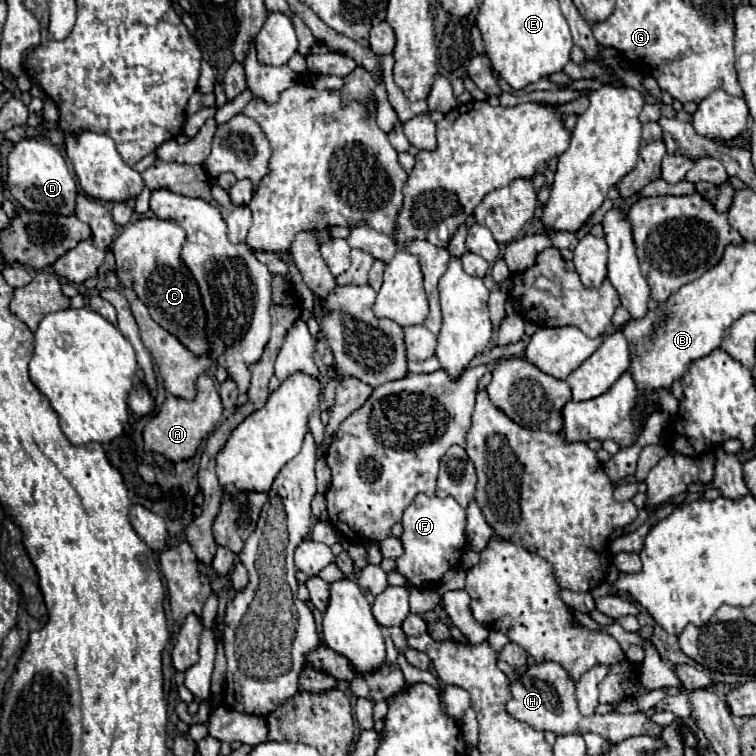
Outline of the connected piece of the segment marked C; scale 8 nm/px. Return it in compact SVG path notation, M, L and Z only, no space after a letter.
M139 218L123 228L113 242L113 254L117 260L117 278L125 288L133 288L137 298L149 306L151 318L161 324L195 354L205 354L209 342L205 342L205 314L201 308L201 296L193 276L181 262L181 244L185 230L161 218Z

